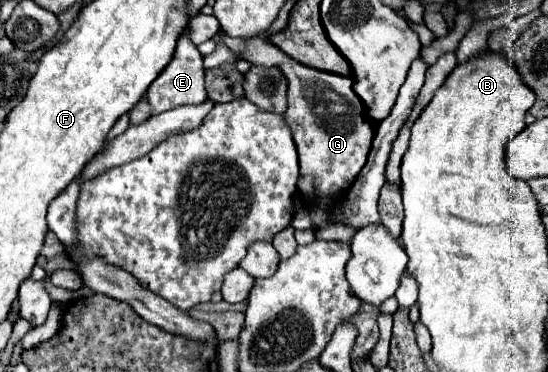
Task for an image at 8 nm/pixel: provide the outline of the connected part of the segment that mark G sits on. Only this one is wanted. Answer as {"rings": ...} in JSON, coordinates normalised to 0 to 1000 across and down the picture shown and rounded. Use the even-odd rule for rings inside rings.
{"rings":[[[400,91],[400,102],[425,140],[436,140],[443,161],[473,177],[509,177],[516,188],[520,210],[527,215],[527,285],[520,317],[527,344],[535,349],[535,376],[546,409],[549,446],[542,511],[557,532],[575,532],[582,565],[611,581],[615,548],[626,538],[626,522],[641,505],[670,435],[677,382],[688,349],[688,333],[670,317],[670,290],[662,285],[659,263],[651,263],[651,253],[644,247],[644,215],[619,199],[568,188],[473,97],[458,108],[436,108],[418,102],[414,91]]]}

